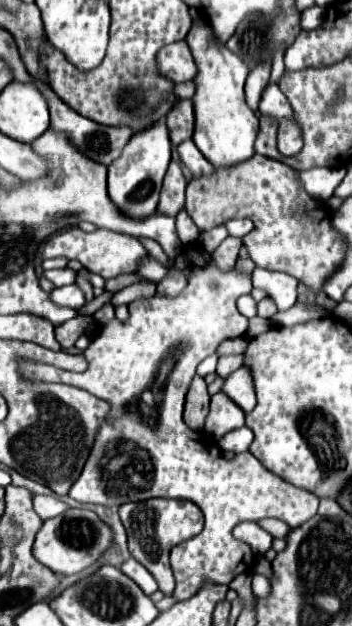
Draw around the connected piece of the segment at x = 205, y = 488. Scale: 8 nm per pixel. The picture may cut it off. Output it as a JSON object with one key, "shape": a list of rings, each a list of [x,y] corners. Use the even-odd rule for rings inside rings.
{"shape":[[[201,245],[187,247],[185,255],[195,267],[201,269],[201,273],[189,279],[189,285],[183,289],[179,297],[167,299],[167,297],[155,295],[151,299],[133,301],[129,305],[127,321],[119,321],[115,317],[109,323],[101,325],[99,333],[93,337],[93,341],[83,353],[89,363],[87,371],[83,373],[65,371],[51,365],[31,363],[31,361],[21,363],[23,375],[29,377],[31,381],[69,383],[69,385],[87,389],[89,393],[93,393],[95,397],[111,405],[107,419],[97,429],[97,437],[85,461],[85,467],[79,479],[69,489],[69,497],[81,503],[99,503],[107,507],[123,505],[129,501],[145,501],[149,497],[171,497],[171,499],[193,501],[203,511],[203,531],[197,537],[183,541],[181,545],[175,545],[171,551],[171,567],[177,581],[173,597],[177,597],[177,601],[185,601],[193,597],[207,581],[229,585],[239,573],[247,571],[247,567],[253,569],[251,565],[255,565],[255,555],[251,547],[243,541],[237,541],[231,533],[237,523],[275,517],[295,529],[303,525],[305,521],[309,521],[319,507],[317,495],[305,489],[293,487],[285,479],[267,471],[267,467],[263,467],[249,451],[235,455],[235,459],[231,461],[223,459],[223,453],[217,447],[217,443],[213,447],[205,447],[205,439],[201,439],[201,433],[189,429],[187,423],[183,421],[183,401],[197,365],[207,357],[207,353],[213,353],[221,341],[241,337],[247,331],[247,317],[243,317],[237,311],[235,301],[241,295],[251,293],[253,289],[251,277],[239,273],[237,269],[229,273],[217,269],[215,263],[211,261],[211,255]],[[167,357],[173,359],[173,367],[161,381],[159,371],[161,371],[161,365],[167,361]],[[155,389],[157,389],[157,405],[155,401],[151,401],[151,397],[155,395]]]}

